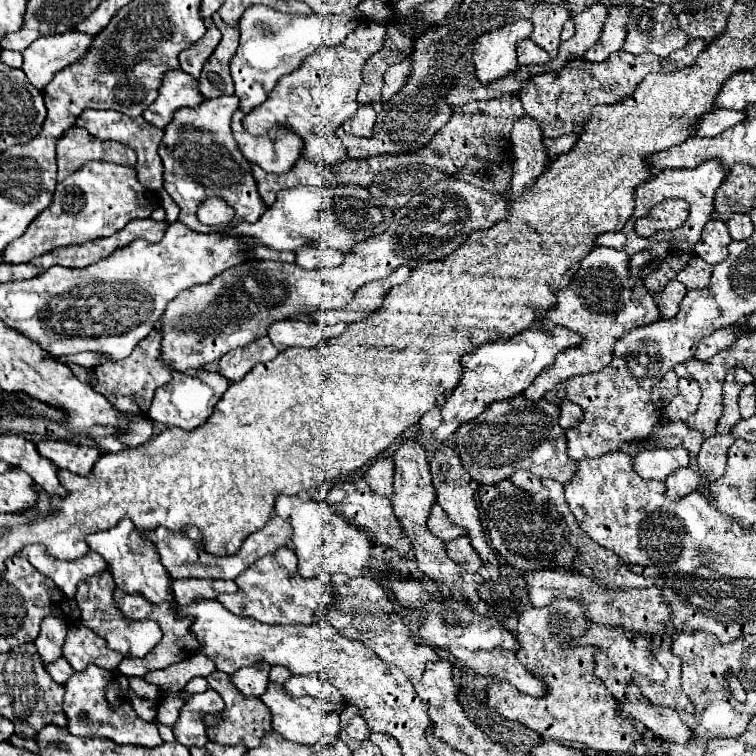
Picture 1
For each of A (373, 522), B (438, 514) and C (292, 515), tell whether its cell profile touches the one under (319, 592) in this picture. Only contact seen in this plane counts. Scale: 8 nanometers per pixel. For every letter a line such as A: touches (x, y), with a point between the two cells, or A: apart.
A: apart
B: apart
C: touches (301, 573)

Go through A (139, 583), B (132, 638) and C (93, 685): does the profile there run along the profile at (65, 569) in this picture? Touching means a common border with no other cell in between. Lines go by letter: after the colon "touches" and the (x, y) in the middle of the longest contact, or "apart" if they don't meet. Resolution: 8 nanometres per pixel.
A: touches (102, 558)
B: touches (86, 579)
C: apart

